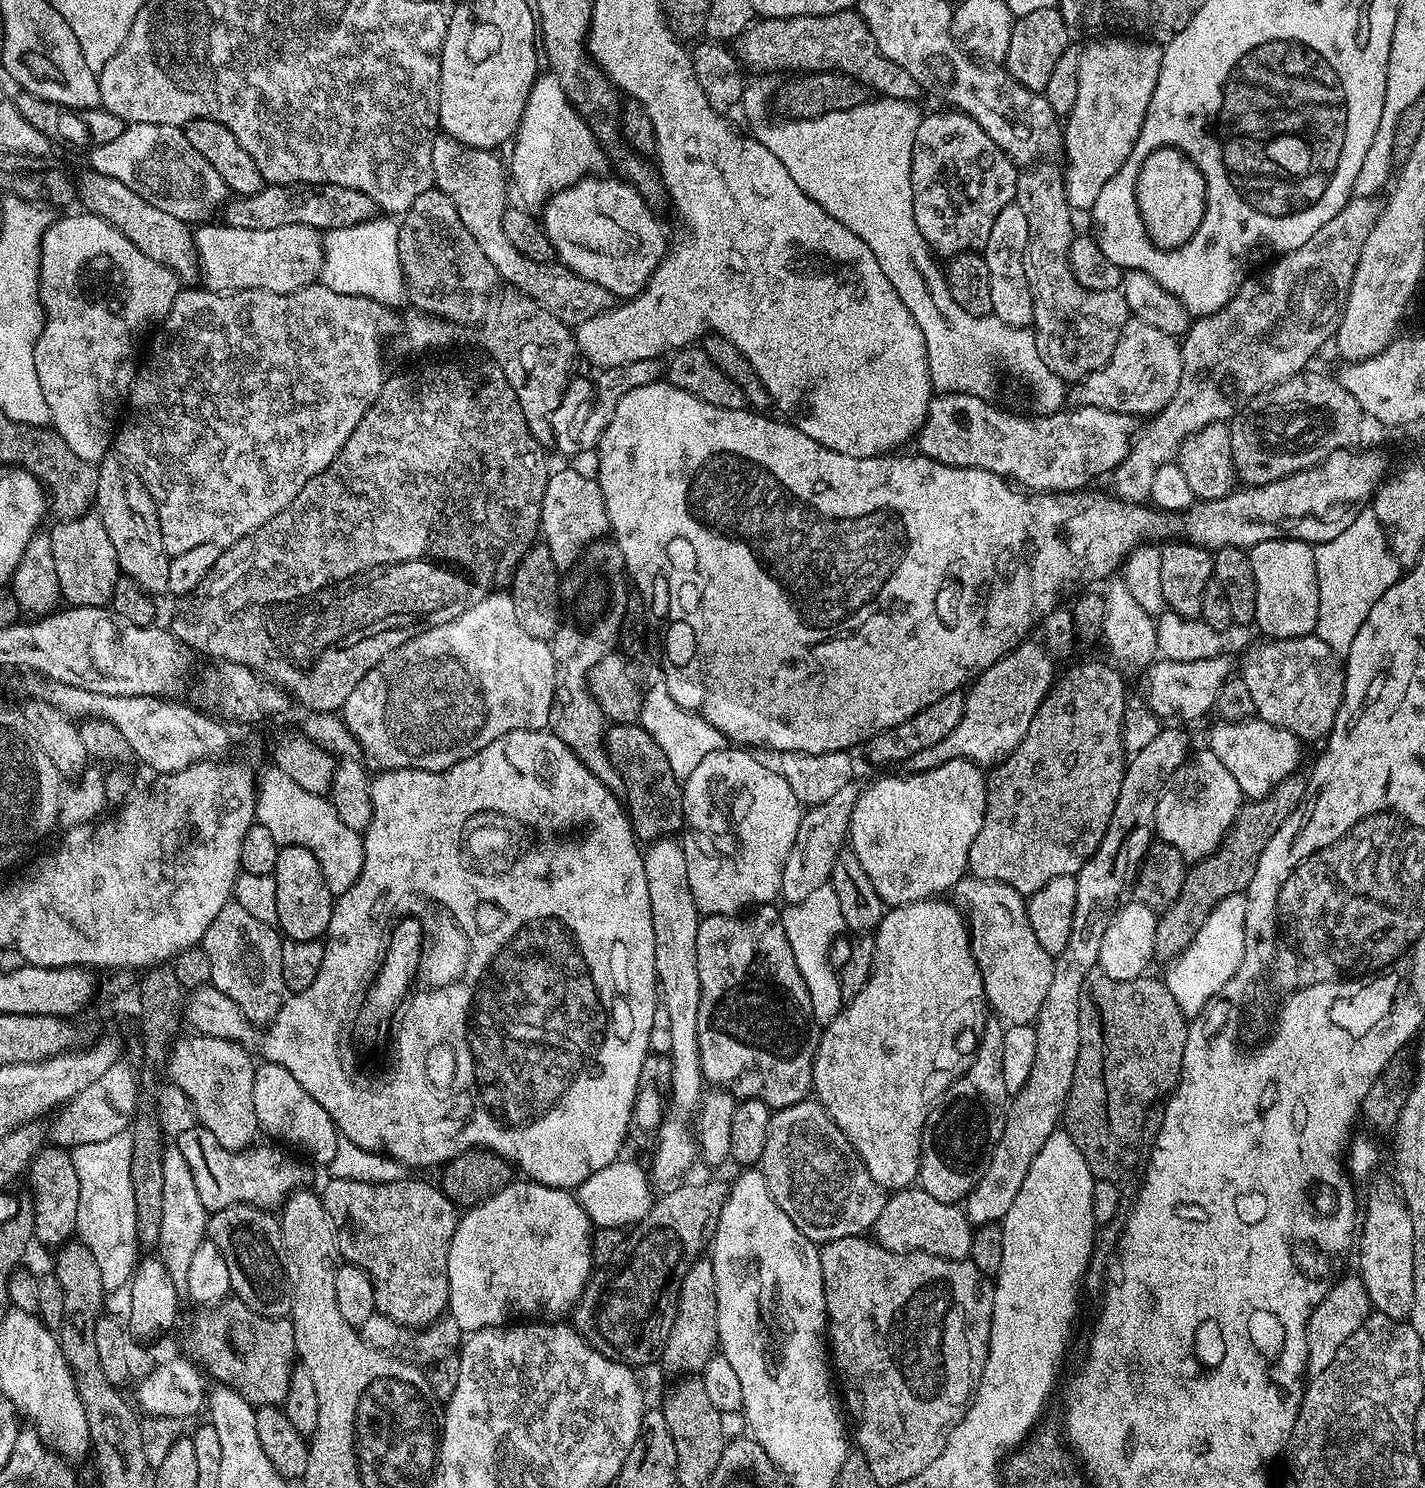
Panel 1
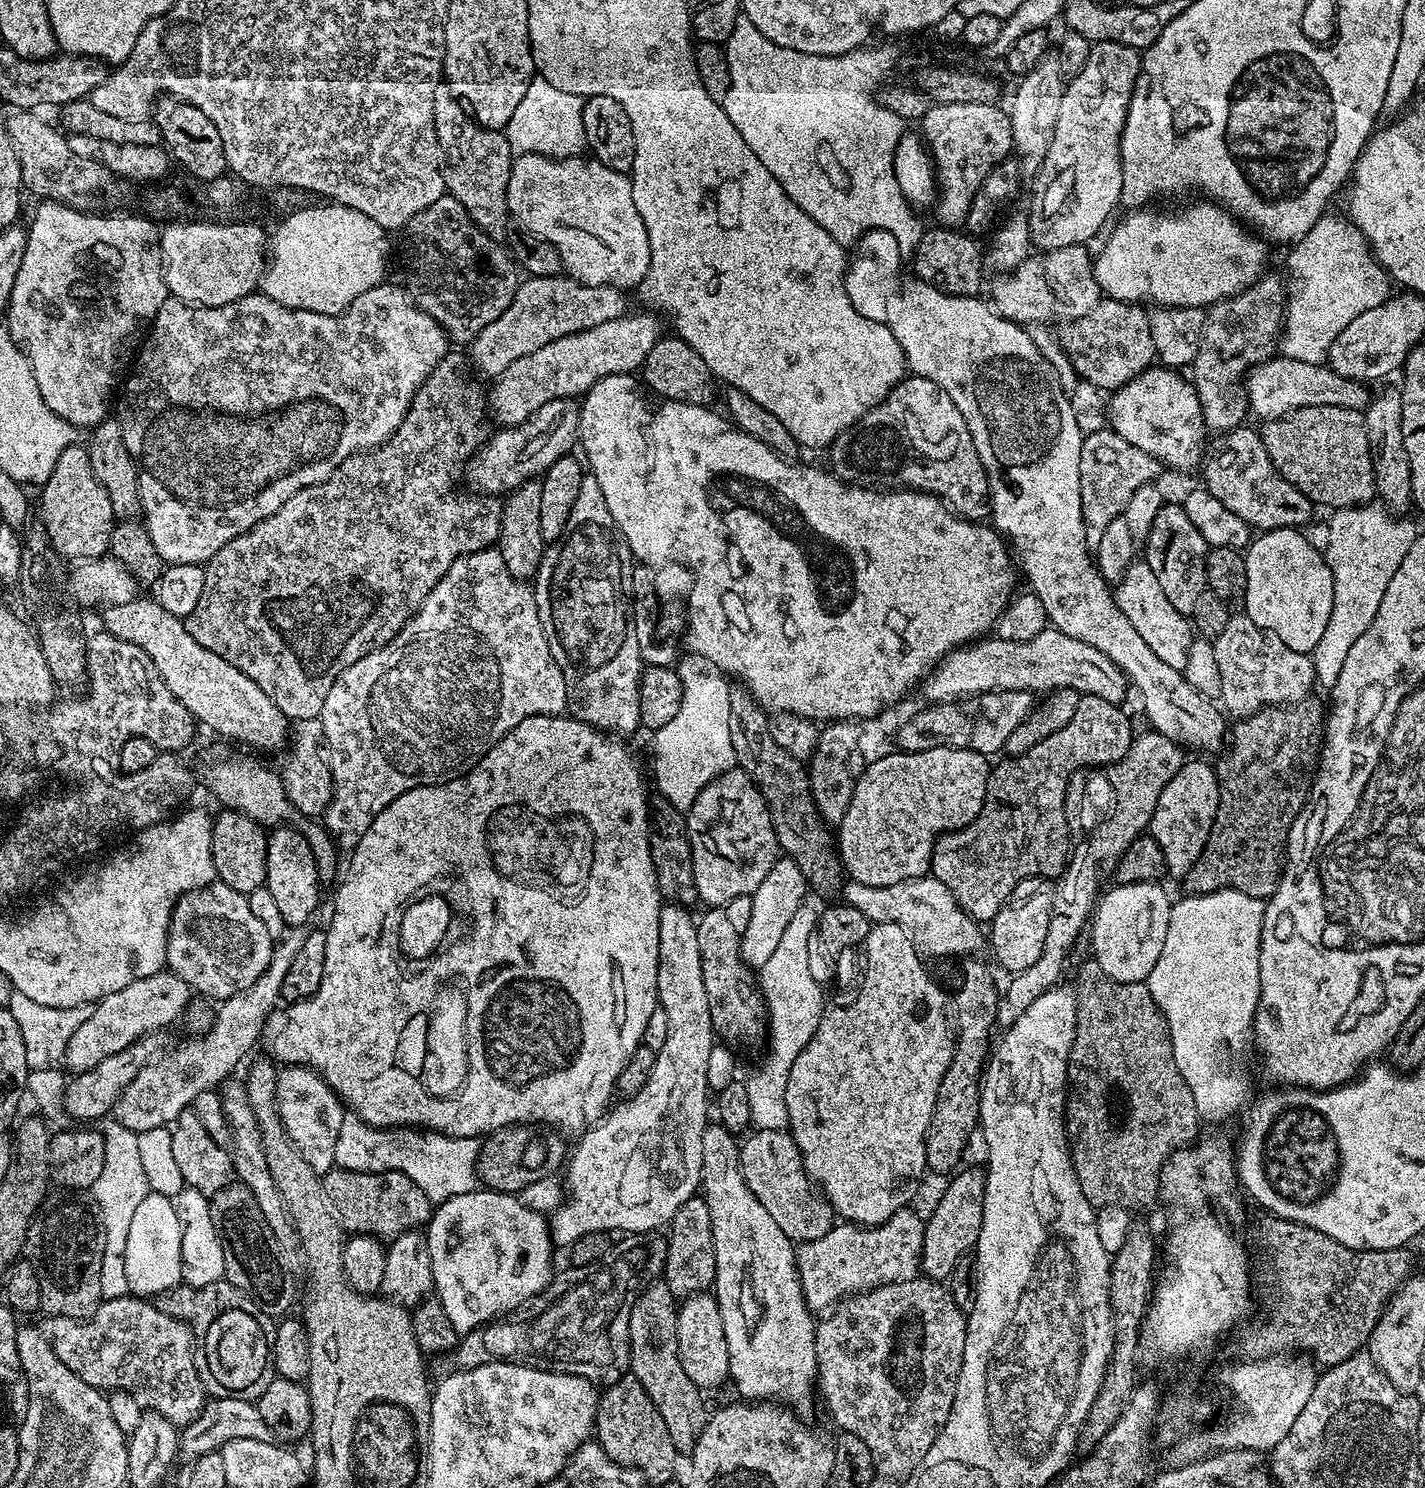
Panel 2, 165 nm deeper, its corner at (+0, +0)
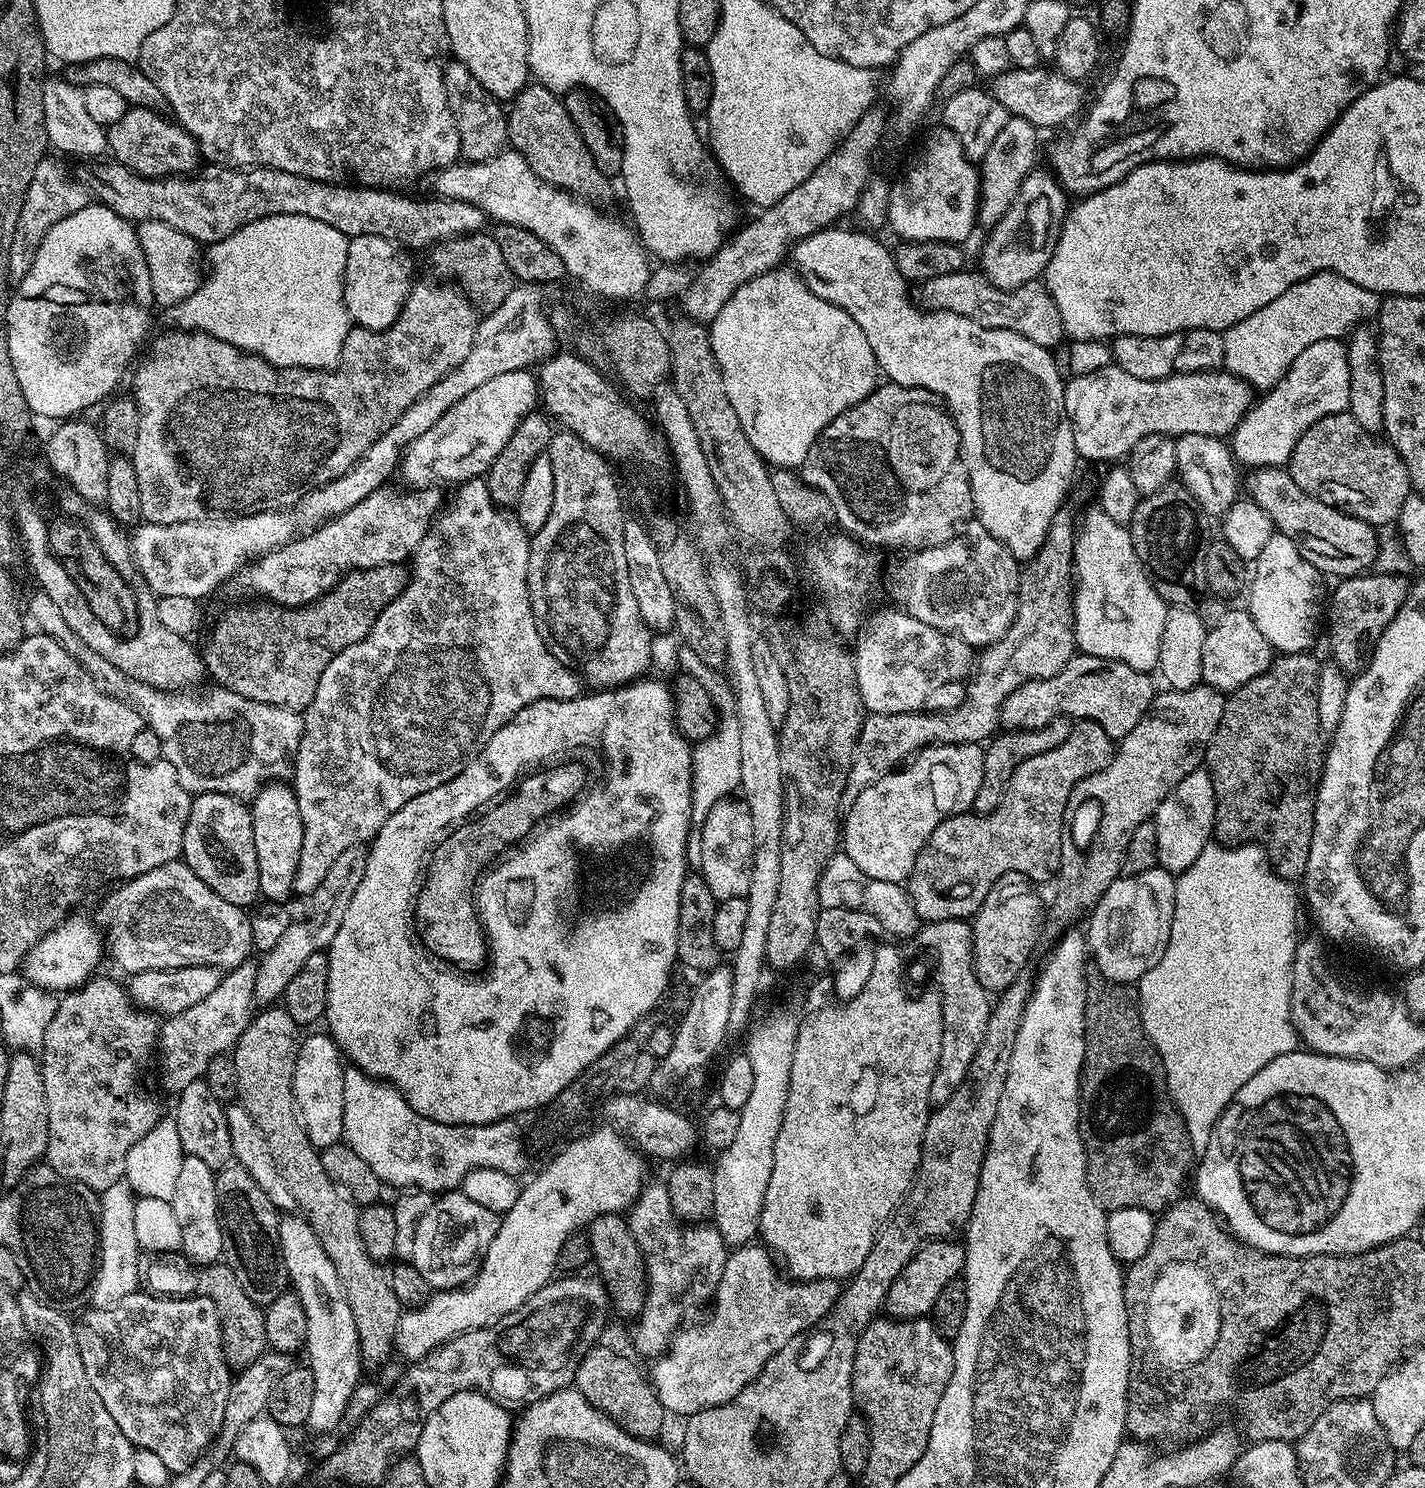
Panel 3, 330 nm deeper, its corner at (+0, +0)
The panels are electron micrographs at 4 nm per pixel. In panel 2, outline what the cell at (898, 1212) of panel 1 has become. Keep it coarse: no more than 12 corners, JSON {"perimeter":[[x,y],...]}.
{"perimeter":[[898,1209],[796,1248],[813,1313],[921,1275],[926,1220]]}

